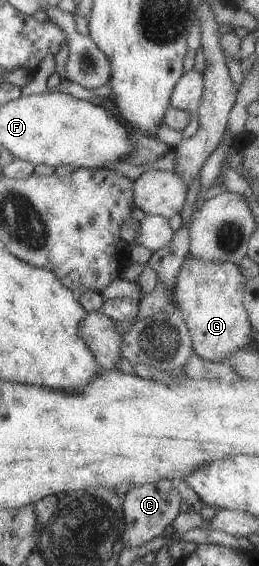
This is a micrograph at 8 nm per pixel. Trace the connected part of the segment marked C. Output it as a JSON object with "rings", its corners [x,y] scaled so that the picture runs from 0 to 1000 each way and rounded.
{"rings":[[[660,846],[560,853],[529,860],[502,859],[471,894],[486,917],[483,940],[467,951],[479,965],[521,968],[575,958],[583,951],[610,949],[691,912],[699,885],[680,852]]]}

